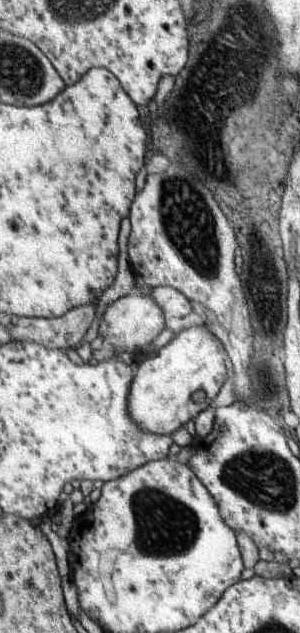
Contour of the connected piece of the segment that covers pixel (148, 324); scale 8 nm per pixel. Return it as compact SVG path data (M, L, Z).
M134 292L108 305L100 321L99 335L102 336L105 347L115 352L138 350L152 344L166 327L164 320L162 309L150 295L142 296Z

